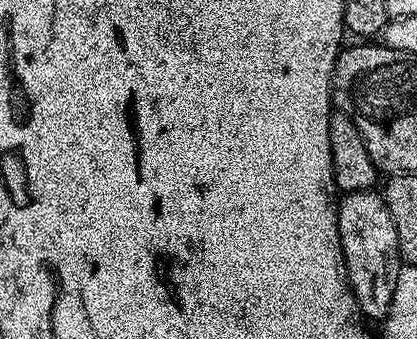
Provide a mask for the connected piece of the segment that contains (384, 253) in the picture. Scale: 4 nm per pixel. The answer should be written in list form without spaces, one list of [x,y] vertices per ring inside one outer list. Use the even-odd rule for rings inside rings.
[[[377,190],[352,191],[341,196],[337,204],[338,232],[346,262],[346,280],[358,302],[358,309],[367,320],[385,320],[390,314],[392,297],[400,270],[398,238],[392,213],[385,198]]]

